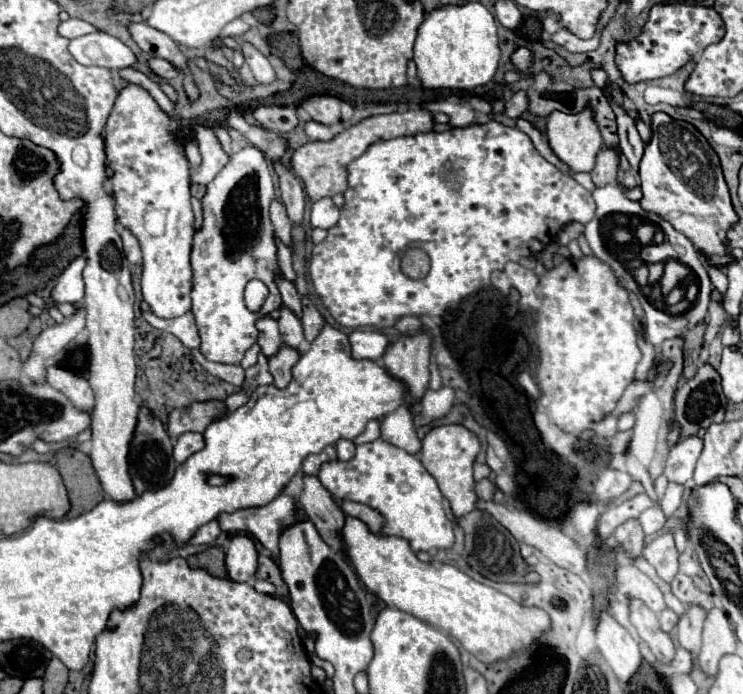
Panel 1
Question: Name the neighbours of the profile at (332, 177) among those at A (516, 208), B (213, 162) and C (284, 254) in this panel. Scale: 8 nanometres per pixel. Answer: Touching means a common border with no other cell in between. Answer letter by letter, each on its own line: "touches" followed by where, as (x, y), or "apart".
A: touches (372, 143)
B: apart
C: apart

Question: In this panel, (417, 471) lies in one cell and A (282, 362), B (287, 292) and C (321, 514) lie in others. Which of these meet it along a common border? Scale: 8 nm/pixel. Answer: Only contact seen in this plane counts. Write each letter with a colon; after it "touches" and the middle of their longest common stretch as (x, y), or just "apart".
A: apart
B: apart
C: touches (327, 489)

